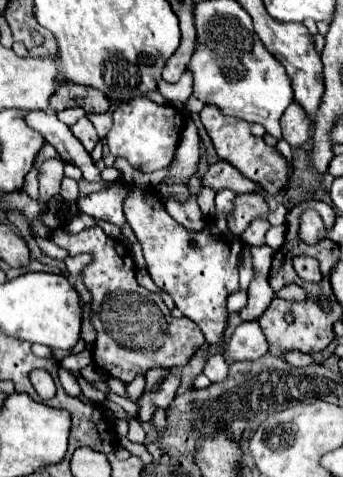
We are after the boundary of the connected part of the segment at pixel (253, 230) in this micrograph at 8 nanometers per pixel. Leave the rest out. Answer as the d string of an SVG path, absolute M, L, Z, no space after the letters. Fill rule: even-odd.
M256 218L256 220L252 220L252 224L242 234L242 240L248 246L260 246L260 244L264 244L264 236L266 236L268 228L270 228L270 222L266 218Z

